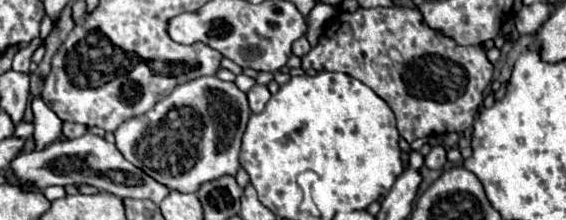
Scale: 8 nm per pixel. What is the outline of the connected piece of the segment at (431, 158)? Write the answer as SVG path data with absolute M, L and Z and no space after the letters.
M439 145L439 147L433 147L433 149L429 151L429 155L425 157L425 165L427 165L429 169L443 169L445 163L447 163L447 159L445 159L445 149L443 149L441 145Z

